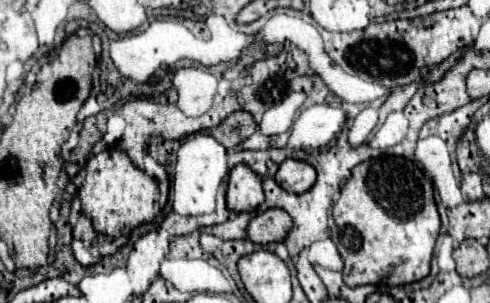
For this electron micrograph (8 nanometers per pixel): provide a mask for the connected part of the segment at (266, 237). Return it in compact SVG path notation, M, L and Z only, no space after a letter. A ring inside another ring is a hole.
M267 209L267 211L255 215L249 221L247 237L253 243L267 245L267 243L283 241L291 227L293 227L293 221L291 221L291 217L285 211L281 211L281 209Z

